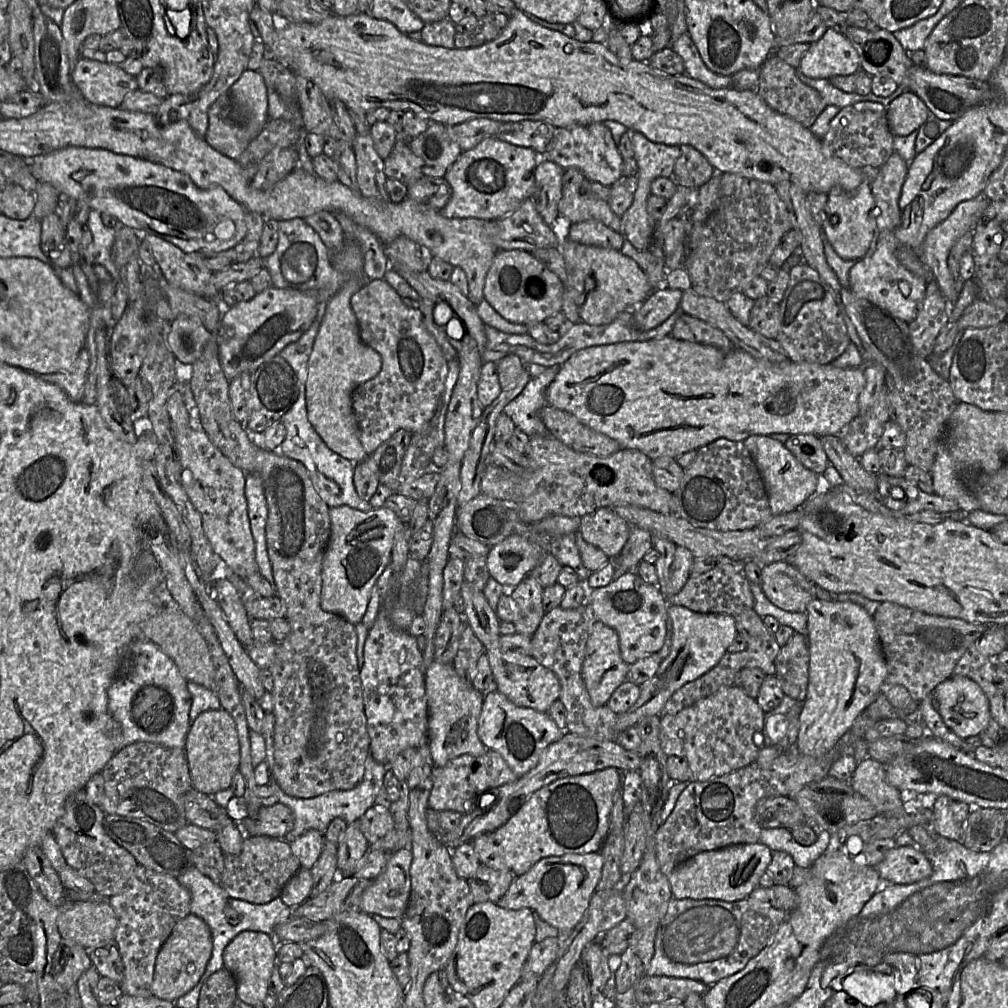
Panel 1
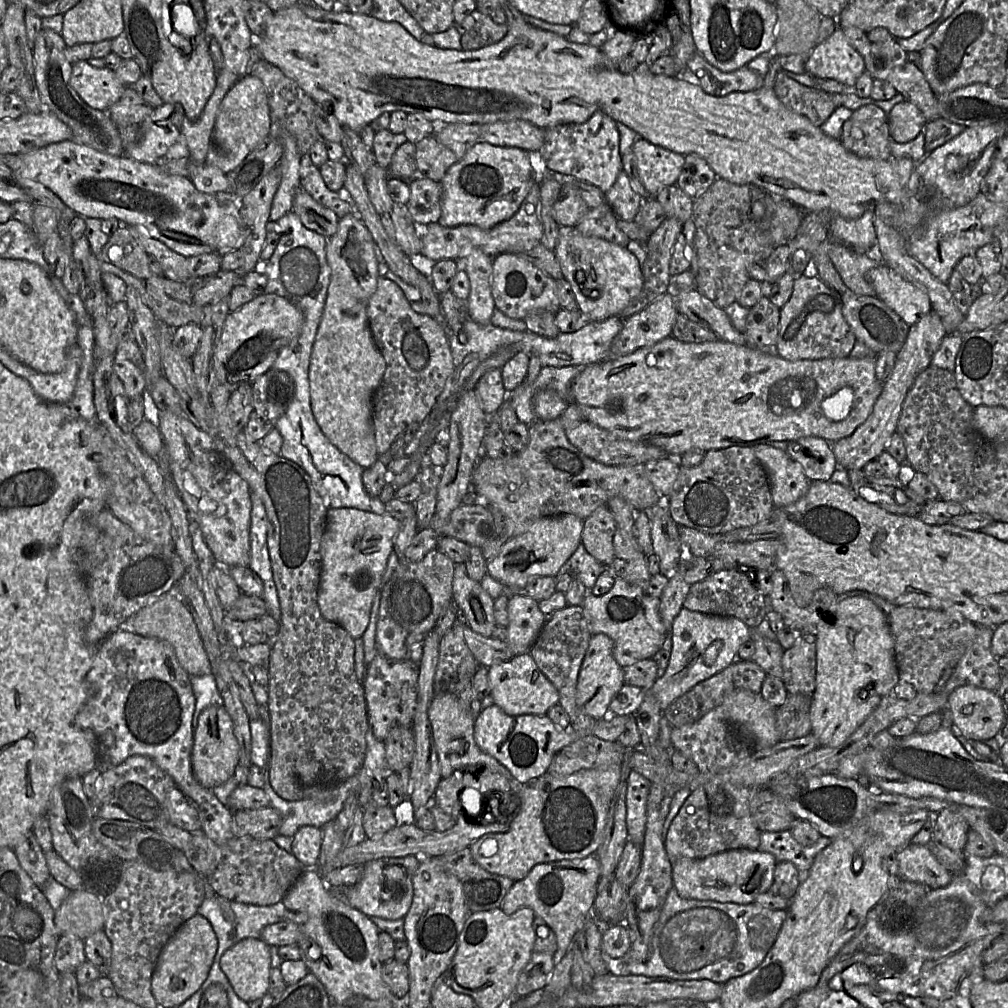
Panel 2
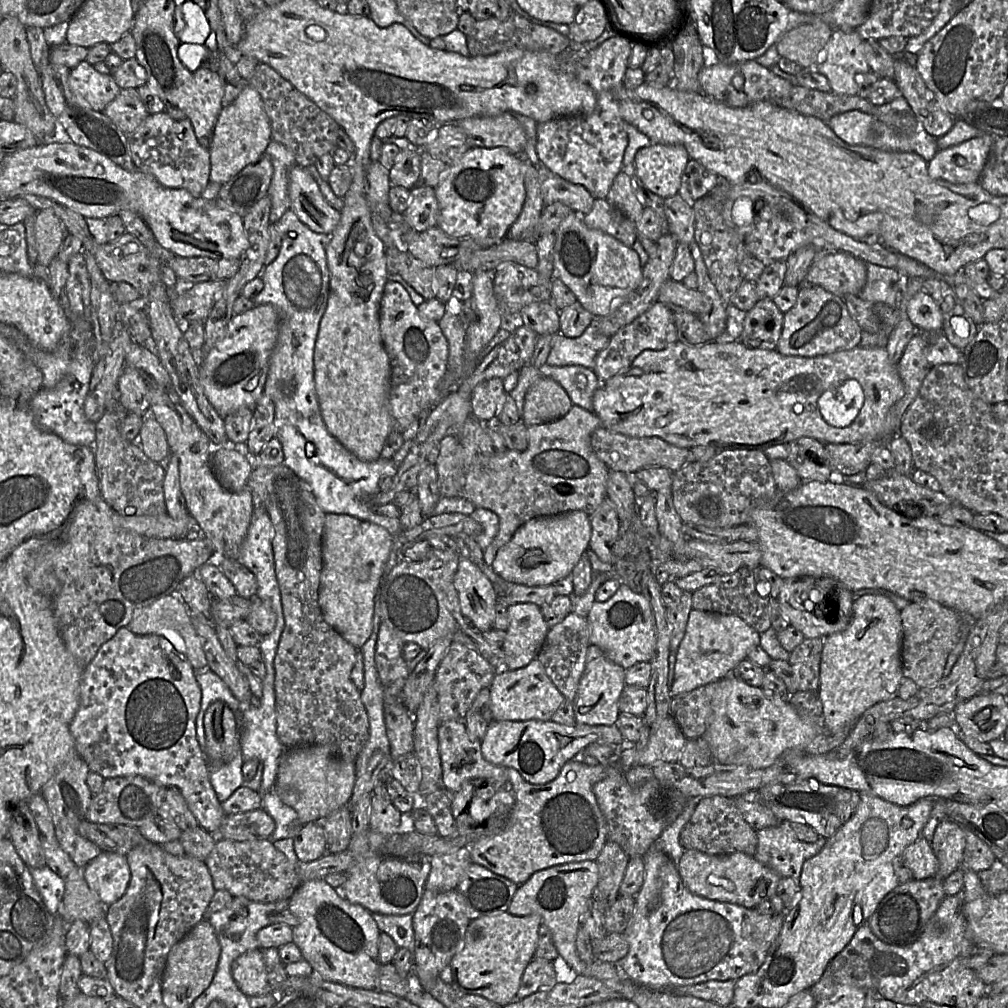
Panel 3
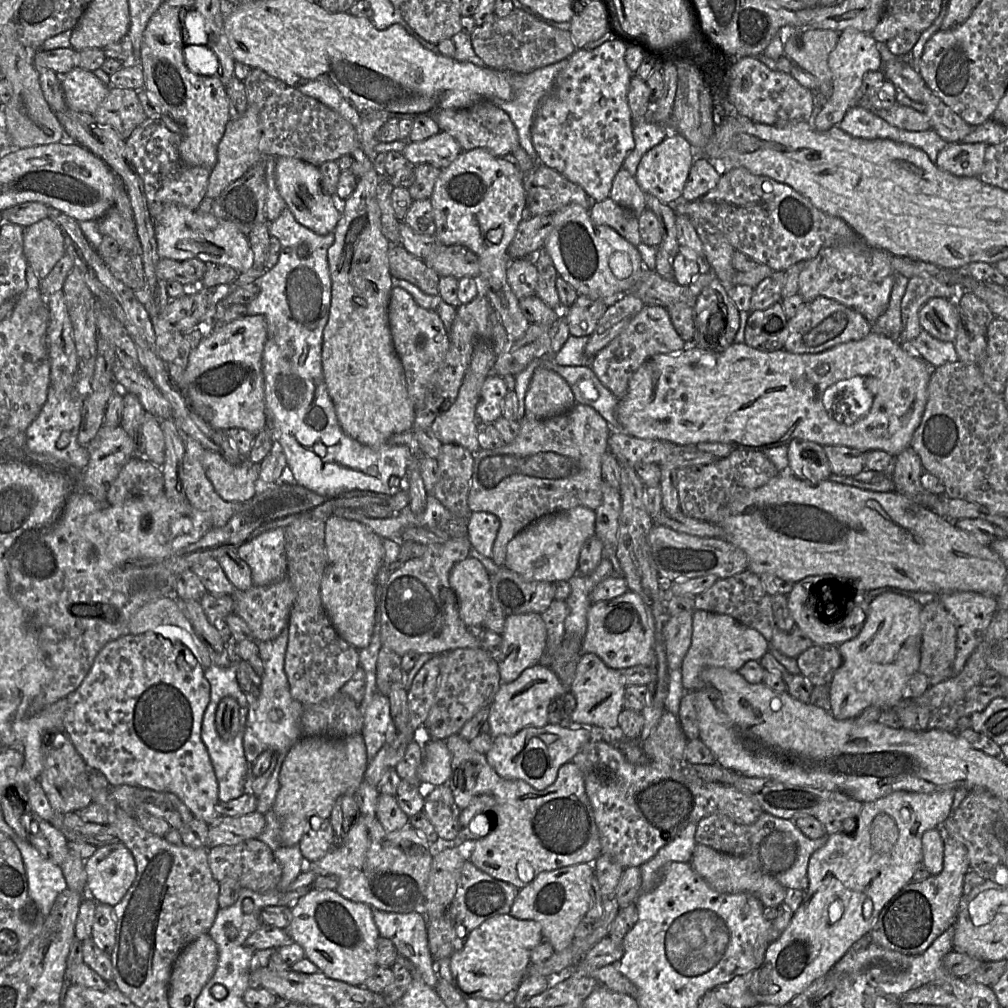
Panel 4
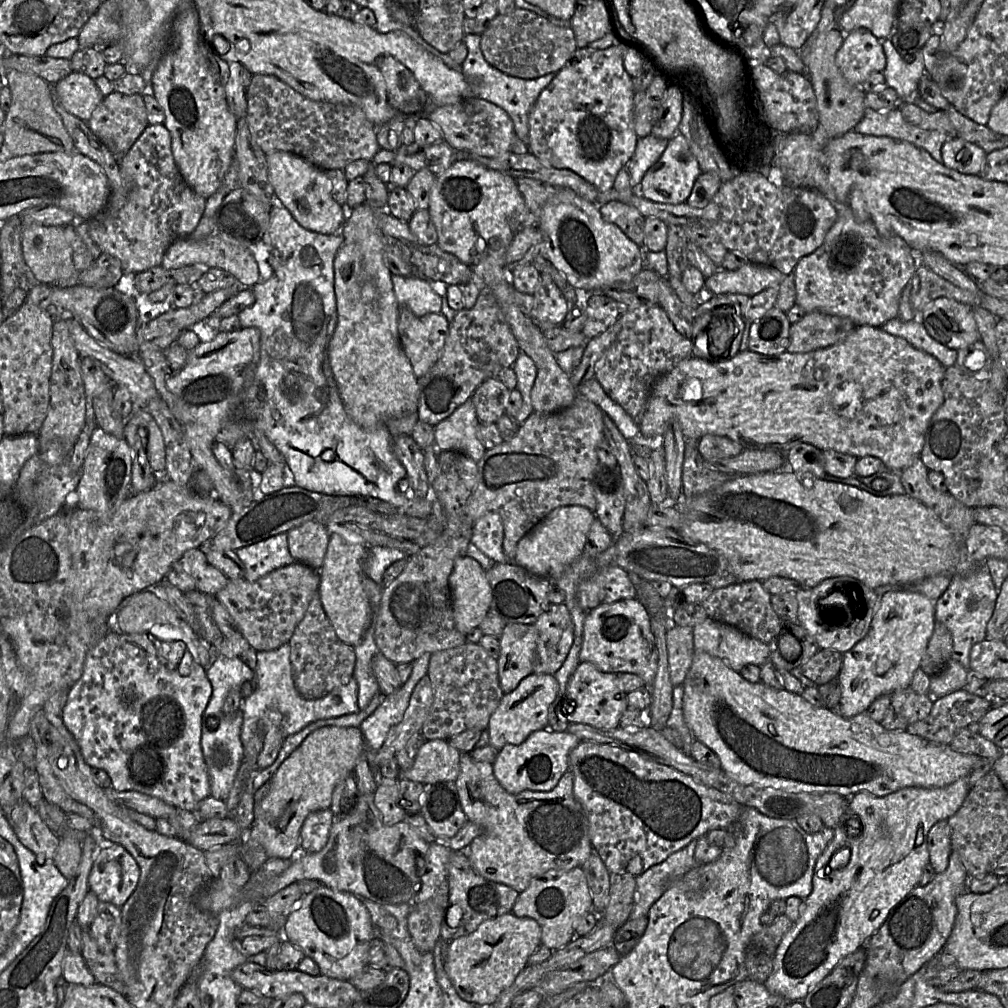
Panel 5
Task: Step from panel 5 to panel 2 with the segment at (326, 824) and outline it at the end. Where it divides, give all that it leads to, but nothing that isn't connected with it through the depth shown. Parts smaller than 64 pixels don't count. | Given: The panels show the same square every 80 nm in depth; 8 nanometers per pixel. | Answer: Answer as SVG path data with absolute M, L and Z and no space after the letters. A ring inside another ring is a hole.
M312 826L301 827L292 837L292 854L306 869L316 867L322 840L322 828Z

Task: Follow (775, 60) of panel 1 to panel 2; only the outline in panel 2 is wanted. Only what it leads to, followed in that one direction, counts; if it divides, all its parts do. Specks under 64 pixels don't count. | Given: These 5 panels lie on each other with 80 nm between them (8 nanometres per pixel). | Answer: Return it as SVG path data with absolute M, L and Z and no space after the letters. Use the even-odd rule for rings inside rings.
M779 71L773 85L773 91L781 103L789 110L807 117L815 126L820 127L833 113L840 107L834 101L834 95L839 93L829 93L820 88L813 88L789 78Z

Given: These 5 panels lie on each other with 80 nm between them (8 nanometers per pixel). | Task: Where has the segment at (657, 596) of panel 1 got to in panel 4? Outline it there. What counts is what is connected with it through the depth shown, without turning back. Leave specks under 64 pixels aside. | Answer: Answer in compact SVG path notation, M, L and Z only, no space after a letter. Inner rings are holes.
M629 590L610 601L592 604L588 612L587 631L581 648L581 656L592 653L608 667L625 670L634 666L650 667L654 648L654 619L638 594Z

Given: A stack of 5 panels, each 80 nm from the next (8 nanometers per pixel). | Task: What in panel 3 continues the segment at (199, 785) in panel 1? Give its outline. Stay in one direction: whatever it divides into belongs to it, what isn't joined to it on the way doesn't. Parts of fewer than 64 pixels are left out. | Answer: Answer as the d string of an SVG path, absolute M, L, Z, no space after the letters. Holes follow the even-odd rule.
M216 701L206 710L204 733L206 746L203 751L209 766L230 762L240 750L235 715L222 701Z

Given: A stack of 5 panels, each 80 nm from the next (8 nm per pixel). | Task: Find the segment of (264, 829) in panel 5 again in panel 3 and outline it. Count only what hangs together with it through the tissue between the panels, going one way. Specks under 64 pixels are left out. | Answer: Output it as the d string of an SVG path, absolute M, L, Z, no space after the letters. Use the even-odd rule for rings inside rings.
M306 745L286 750L280 758L274 790L282 803L297 812L300 822L308 824L349 805L356 779L355 763L341 761L328 747Z

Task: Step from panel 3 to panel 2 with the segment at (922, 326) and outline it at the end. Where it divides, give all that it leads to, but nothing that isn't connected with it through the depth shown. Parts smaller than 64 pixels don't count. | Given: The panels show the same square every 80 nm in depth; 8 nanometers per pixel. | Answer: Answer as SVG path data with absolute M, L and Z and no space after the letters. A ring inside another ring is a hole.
M883 262L870 269L865 274L865 279L874 288L876 297L895 311L909 326L917 323L932 310L926 293Z

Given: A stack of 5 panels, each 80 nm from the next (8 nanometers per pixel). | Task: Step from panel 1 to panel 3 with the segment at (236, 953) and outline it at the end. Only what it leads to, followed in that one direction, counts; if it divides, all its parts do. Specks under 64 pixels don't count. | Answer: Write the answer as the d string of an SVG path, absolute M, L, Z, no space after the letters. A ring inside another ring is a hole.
M260 948L236 958L231 965L231 973L237 986L247 997L260 996L269 991L267 967Z

